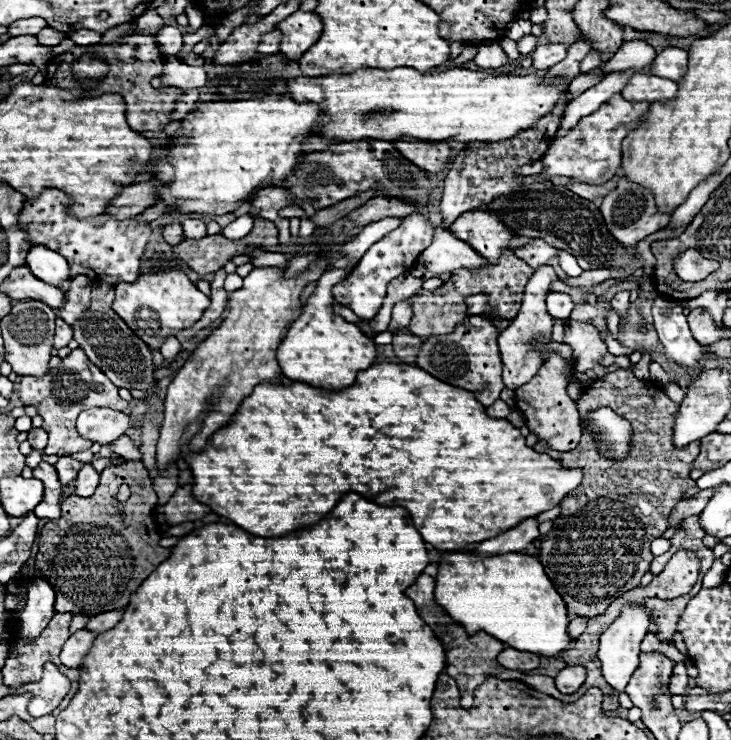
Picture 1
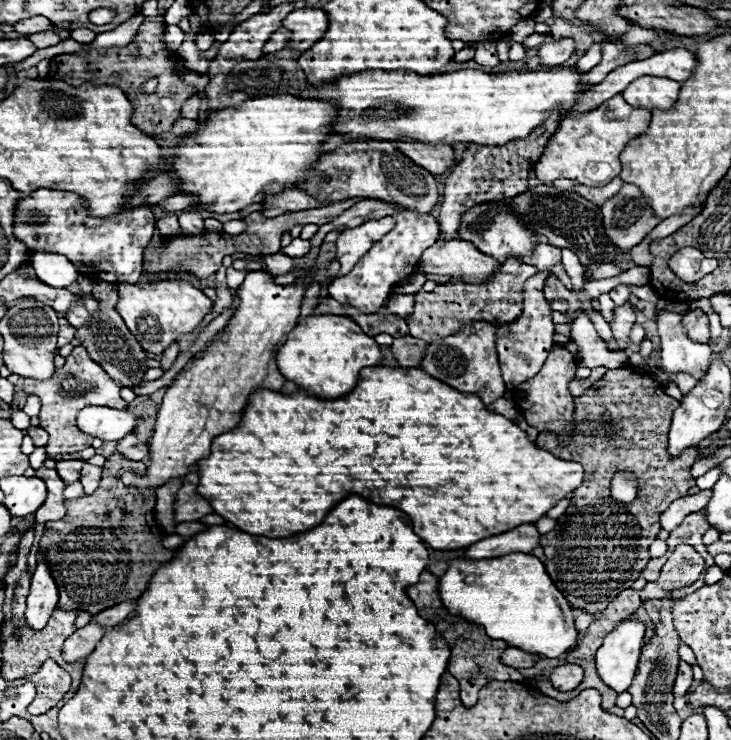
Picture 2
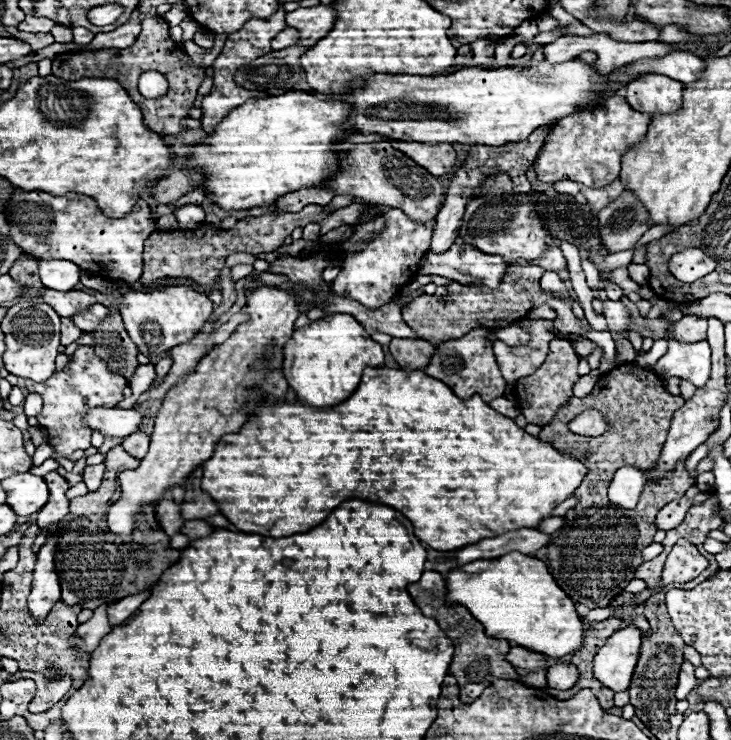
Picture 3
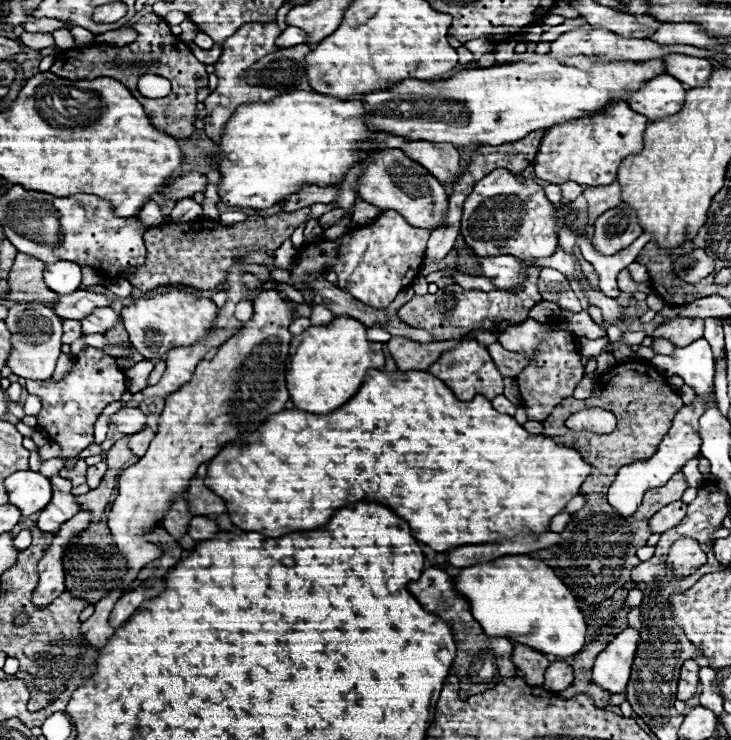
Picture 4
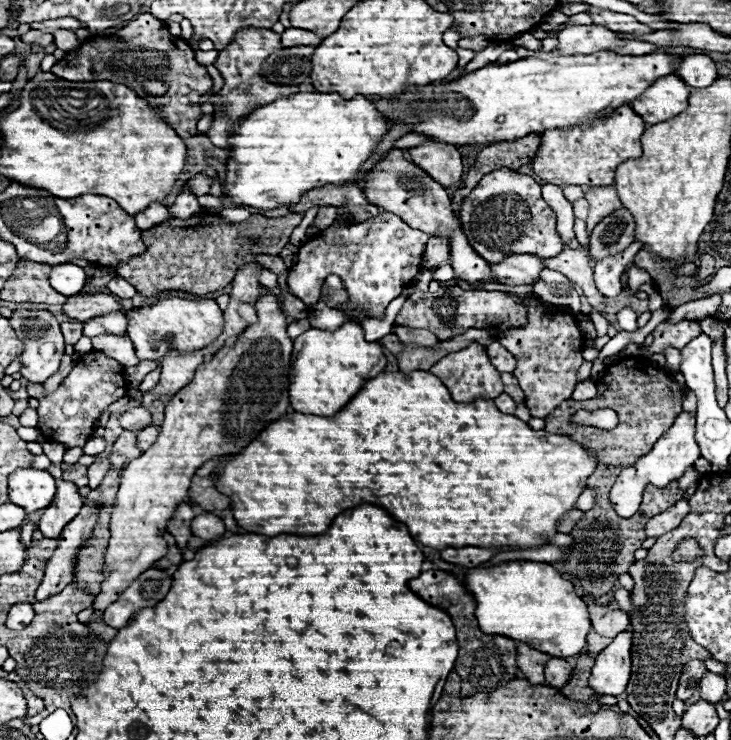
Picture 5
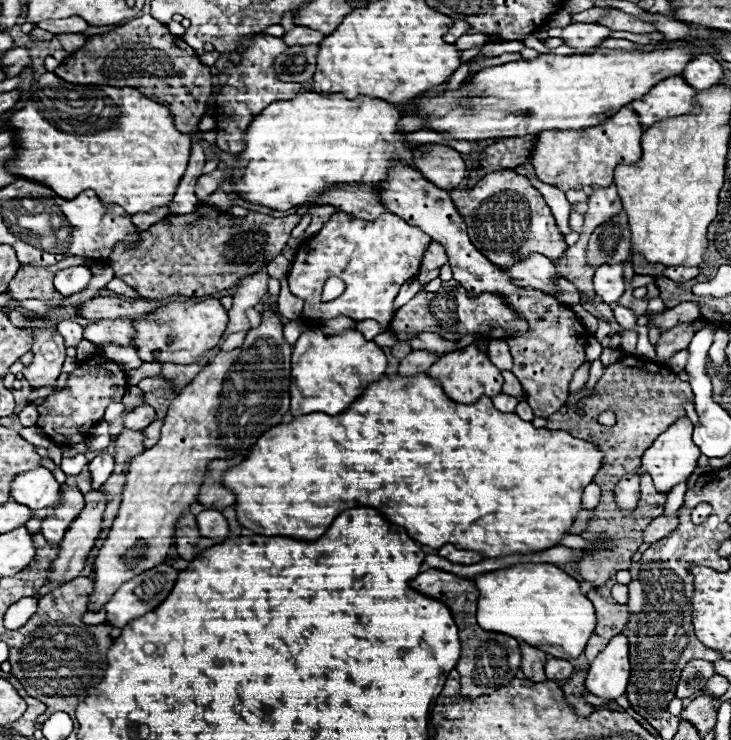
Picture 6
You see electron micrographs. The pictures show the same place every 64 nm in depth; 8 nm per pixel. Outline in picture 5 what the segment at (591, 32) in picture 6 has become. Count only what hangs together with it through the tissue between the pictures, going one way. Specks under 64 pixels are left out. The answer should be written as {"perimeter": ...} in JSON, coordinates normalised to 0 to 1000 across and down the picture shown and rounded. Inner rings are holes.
{"perimeter":[[[807,32],[807,35],[777,35],[763,46],[763,54],[766,54],[763,57],[763,68],[769,73],[813,73],[818,68],[837,68],[837,70],[848,74],[877,76],[892,73],[899,68],[897,62],[886,57],[845,51],[837,41],[832,41],[826,35],[815,35],[815,32]]]}

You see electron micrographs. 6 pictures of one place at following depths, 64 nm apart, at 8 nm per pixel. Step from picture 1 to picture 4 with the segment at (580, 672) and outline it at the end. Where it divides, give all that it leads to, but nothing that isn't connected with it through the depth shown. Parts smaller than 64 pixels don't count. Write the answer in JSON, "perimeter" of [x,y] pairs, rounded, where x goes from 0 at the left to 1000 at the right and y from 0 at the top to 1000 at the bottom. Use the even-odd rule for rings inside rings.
{"perimeter":[[[755,895],[747,905],[747,922],[744,930],[755,932],[755,935],[766,935],[772,930],[777,930],[785,919],[785,908],[782,900],[774,895]]]}

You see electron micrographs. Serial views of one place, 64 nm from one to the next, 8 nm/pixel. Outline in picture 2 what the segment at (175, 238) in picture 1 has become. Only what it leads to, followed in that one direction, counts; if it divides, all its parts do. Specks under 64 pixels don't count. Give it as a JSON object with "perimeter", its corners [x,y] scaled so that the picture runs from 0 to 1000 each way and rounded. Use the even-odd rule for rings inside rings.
{"perimeter":[[[227,292],[227,295],[219,295],[213,300],[216,311],[222,319],[244,319],[246,316],[246,303],[244,303],[244,295],[241,292]]]}

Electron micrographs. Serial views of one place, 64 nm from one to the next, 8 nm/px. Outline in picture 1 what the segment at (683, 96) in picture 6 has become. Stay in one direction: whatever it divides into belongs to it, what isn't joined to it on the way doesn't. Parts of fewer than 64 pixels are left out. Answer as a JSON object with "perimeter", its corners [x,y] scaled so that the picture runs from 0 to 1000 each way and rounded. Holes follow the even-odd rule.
{"perimeter":[[[873,97],[862,105],[862,111],[854,116],[851,130],[859,138],[914,138],[922,135],[922,130],[927,127],[927,114],[914,108],[914,105],[903,105],[886,97]]]}

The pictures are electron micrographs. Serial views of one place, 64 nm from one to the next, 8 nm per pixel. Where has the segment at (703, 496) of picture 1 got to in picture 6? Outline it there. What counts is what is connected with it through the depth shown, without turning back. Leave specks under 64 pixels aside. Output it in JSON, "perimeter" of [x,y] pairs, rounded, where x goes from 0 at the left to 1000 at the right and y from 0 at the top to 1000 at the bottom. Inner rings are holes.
{"perimeter":[[[927,695],[900,697],[900,700],[892,703],[892,708],[886,708],[886,714],[881,716],[881,732],[884,732],[884,735],[895,735],[895,732],[911,727],[919,716],[925,716],[925,711],[927,711]]]}

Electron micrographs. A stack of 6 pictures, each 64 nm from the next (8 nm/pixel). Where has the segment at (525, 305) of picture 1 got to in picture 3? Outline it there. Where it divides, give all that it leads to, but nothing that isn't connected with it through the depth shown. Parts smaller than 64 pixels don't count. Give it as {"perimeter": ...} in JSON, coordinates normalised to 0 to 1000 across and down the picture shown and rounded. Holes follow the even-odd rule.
{"perimeter":[[[720,427],[720,438],[728,451],[722,468],[698,470],[689,462],[673,465],[684,503],[698,519],[703,519],[709,511],[725,508],[744,489],[750,478],[750,462],[755,459],[755,454],[761,454],[752,432],[725,432]]]}

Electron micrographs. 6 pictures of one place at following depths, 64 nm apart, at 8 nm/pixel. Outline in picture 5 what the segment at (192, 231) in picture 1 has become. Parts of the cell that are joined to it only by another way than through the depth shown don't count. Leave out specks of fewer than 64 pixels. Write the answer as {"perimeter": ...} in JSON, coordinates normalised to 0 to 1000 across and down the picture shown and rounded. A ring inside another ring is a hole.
{"perimeter":[[[257,251],[249,254],[249,259],[241,265],[241,273],[233,278],[233,289],[238,295],[249,295],[249,297],[265,292],[274,284],[276,281],[274,281],[271,270],[268,270],[268,265],[263,265],[263,259],[257,259]]]}

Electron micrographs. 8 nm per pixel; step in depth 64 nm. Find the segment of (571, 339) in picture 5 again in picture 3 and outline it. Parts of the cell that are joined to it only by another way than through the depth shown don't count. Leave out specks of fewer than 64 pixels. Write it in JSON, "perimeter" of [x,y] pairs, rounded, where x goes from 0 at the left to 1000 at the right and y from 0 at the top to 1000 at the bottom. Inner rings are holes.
{"perimeter":[[[695,441],[689,446],[681,446],[679,457],[695,468],[717,468],[725,459],[725,449],[717,441]],[[758,454],[752,459],[752,470],[750,470],[750,481],[747,481],[744,492],[728,508],[717,508],[706,516],[709,543],[711,543],[711,551],[714,551],[714,559],[720,562],[720,568],[725,573],[736,573],[736,576],[750,573],[750,568],[755,568],[761,554],[782,538],[782,522],[791,514],[793,514],[791,478],[785,476],[777,457]]]}

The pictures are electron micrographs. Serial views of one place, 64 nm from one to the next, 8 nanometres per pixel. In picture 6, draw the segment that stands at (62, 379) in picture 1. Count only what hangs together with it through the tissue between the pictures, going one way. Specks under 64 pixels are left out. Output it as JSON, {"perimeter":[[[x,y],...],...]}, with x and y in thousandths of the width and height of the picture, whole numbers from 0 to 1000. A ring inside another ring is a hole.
{"perimeter":[[[129,478],[109,489],[109,495],[96,505],[93,522],[71,535],[66,535],[52,549],[52,576],[63,589],[82,600],[107,600],[120,592],[123,578],[140,568],[142,554],[150,543],[164,543],[172,530],[172,505],[164,492],[148,486],[145,481]]]}

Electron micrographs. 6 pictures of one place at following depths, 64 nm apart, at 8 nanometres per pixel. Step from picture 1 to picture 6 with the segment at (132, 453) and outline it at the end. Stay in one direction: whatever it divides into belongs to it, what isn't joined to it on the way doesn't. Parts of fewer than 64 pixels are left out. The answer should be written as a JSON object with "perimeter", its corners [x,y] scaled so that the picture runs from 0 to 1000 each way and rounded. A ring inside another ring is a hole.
{"perimeter":[[[213,568],[208,570],[202,578],[197,578],[197,586],[200,586],[200,605],[208,605],[216,592],[219,592],[219,578],[222,578],[222,568]]]}

